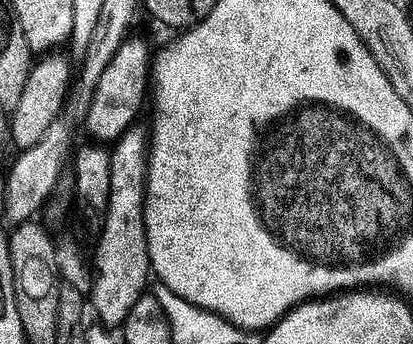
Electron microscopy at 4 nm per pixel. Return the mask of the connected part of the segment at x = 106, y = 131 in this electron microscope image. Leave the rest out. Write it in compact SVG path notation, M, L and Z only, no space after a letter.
M129 37L115 54L114 59L99 78L98 87L94 91L89 112L83 121L89 126L90 140L101 145L112 145L127 133L129 127L138 122L137 114L141 111L145 99L147 103L147 80L151 75L151 51L141 39Z

